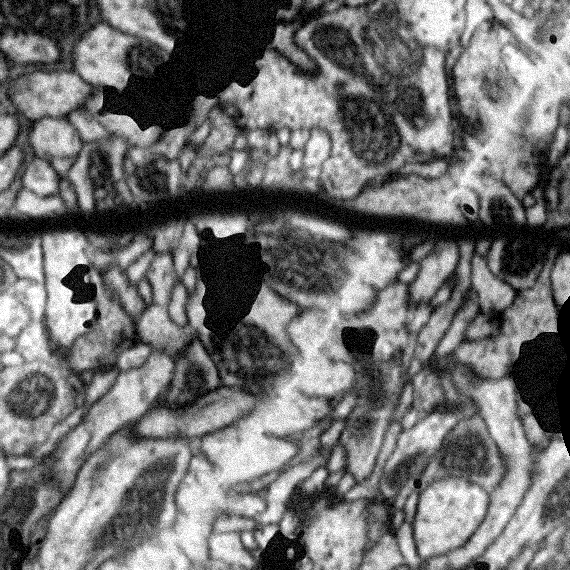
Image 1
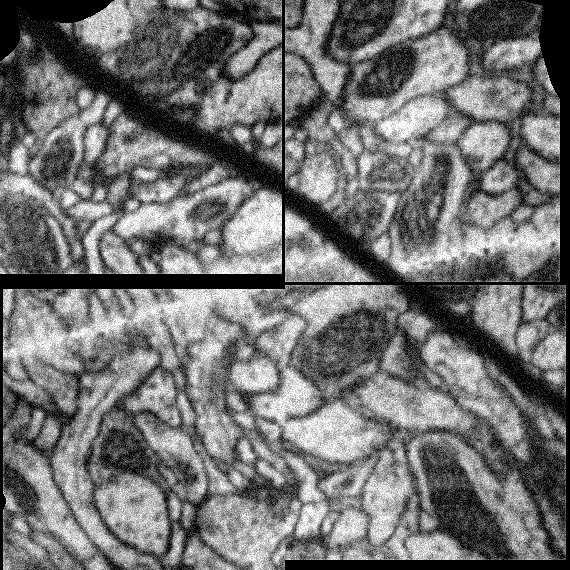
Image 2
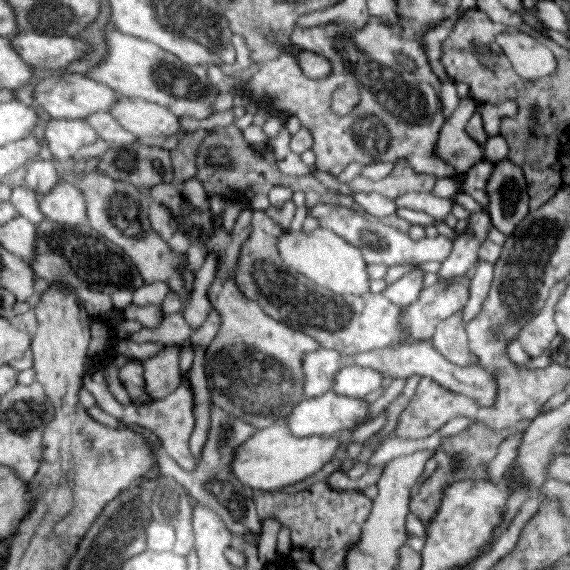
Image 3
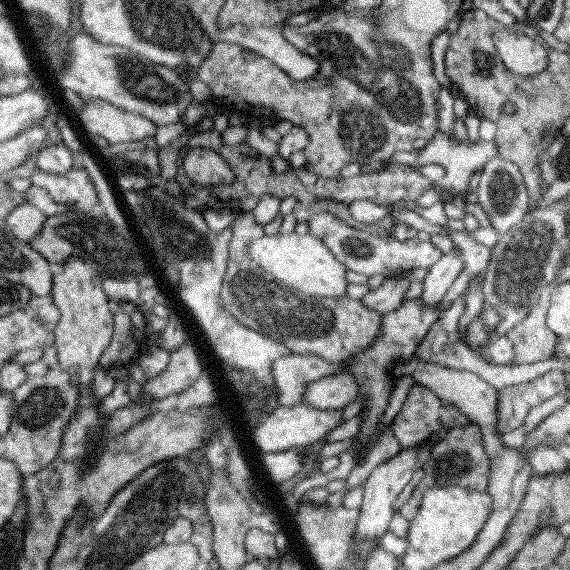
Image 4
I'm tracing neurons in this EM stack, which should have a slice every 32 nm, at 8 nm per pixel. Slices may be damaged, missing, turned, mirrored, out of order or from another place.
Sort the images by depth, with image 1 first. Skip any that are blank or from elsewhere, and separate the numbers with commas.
1, 2, 4, 3

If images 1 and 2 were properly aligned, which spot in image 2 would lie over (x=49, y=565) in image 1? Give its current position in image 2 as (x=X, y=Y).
(x=542, y=554)

